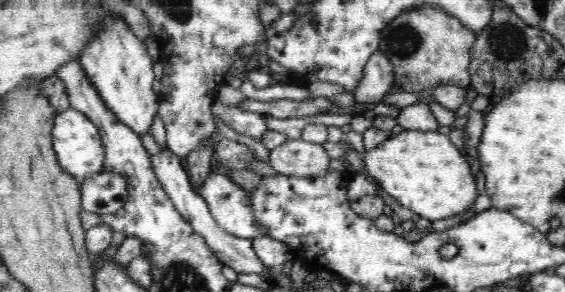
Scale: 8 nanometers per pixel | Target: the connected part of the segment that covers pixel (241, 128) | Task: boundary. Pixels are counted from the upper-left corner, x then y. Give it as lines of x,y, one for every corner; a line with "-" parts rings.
216,99
211,105
213,119
222,121
230,129
253,139
260,139
267,133
269,127
261,113
240,110
238,106
226,106

